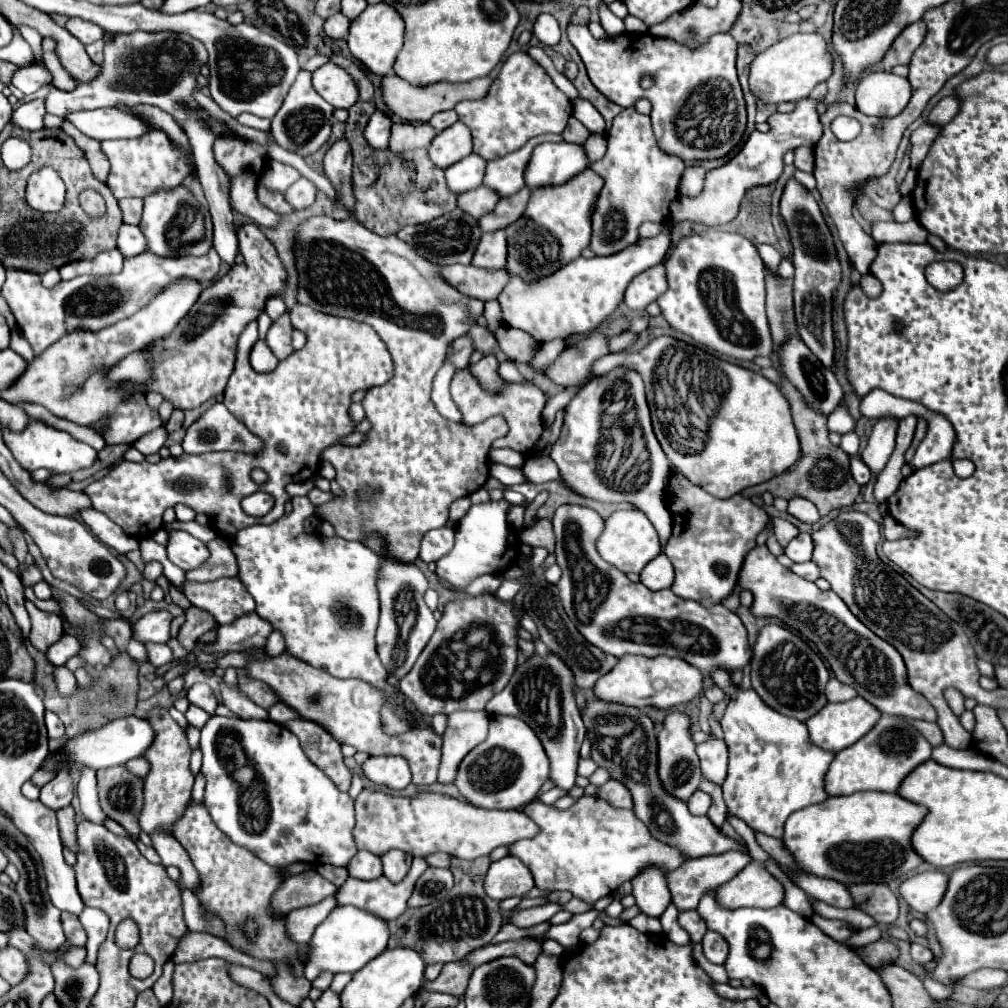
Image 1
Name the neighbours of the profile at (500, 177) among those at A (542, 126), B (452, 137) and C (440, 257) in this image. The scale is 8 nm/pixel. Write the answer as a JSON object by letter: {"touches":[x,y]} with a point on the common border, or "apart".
{"A":{"touches":[524,144]},"B":"apart","C":"apart"}

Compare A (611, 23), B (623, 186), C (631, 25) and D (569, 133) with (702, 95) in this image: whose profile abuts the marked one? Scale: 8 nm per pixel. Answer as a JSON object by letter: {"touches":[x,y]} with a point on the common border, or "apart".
{"A":{"touches":[617,34]},"B":{"touches":[660,146]},"C":{"touches":[637,32]},"D":"apart"}

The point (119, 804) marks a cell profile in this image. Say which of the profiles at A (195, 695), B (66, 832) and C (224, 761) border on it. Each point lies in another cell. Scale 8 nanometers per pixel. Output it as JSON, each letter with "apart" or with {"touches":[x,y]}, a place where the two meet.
{"A":"apart","B":"apart","C":"apart"}

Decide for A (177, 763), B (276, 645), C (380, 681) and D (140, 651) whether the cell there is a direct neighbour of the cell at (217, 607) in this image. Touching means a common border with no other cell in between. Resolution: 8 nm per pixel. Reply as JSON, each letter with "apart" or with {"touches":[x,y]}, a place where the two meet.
{"A":"apart","B":"apart","C":{"touches":[247,591]},"D":"apart"}

